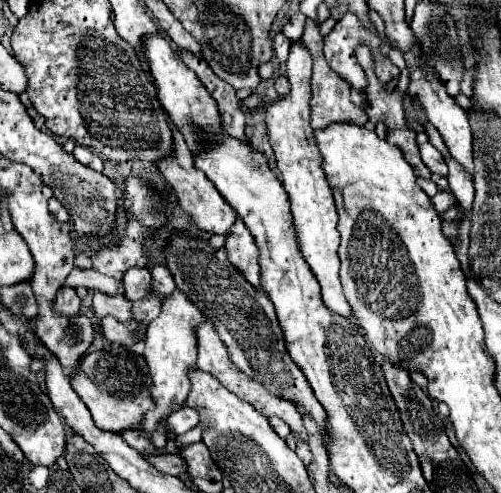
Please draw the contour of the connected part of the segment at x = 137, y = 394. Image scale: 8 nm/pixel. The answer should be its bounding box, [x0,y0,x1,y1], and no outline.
[71,347,155,433]

